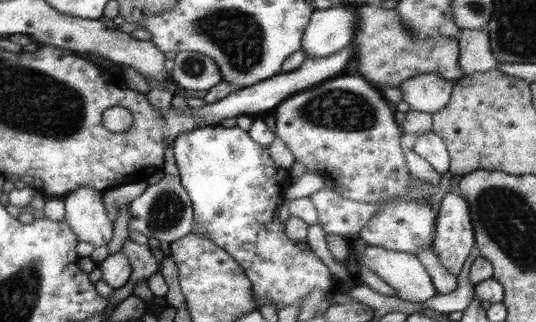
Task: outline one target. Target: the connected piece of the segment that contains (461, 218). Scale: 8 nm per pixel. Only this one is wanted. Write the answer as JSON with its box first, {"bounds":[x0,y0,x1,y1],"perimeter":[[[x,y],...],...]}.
{"bounds":[432,188,475,277],"perimeter":[[[448,188],[435,219],[432,244],[442,265],[456,277],[475,247],[475,231],[469,215],[468,202],[459,191]]]}

